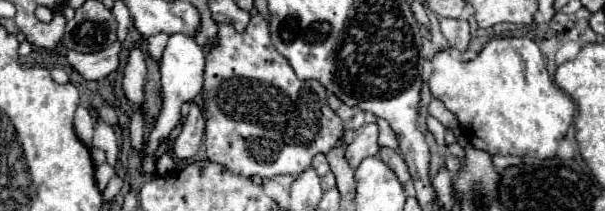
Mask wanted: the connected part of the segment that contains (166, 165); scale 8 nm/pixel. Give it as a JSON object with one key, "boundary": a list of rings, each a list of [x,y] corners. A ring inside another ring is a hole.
{"boundary":[[[166,151],[162,157],[160,157],[160,161],[158,161],[158,175],[168,175],[168,173],[172,173],[176,169],[176,161],[170,157],[170,153]]]}

